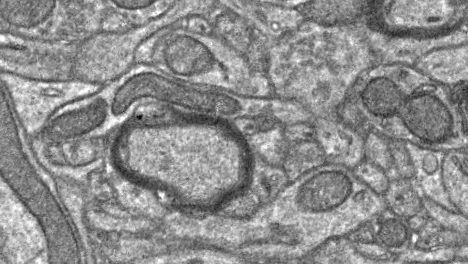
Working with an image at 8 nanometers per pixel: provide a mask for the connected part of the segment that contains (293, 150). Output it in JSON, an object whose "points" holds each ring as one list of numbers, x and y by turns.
{"points":[[300,141,289,145,281,167,291,183,304,173,324,164,324,151,316,141]]}

